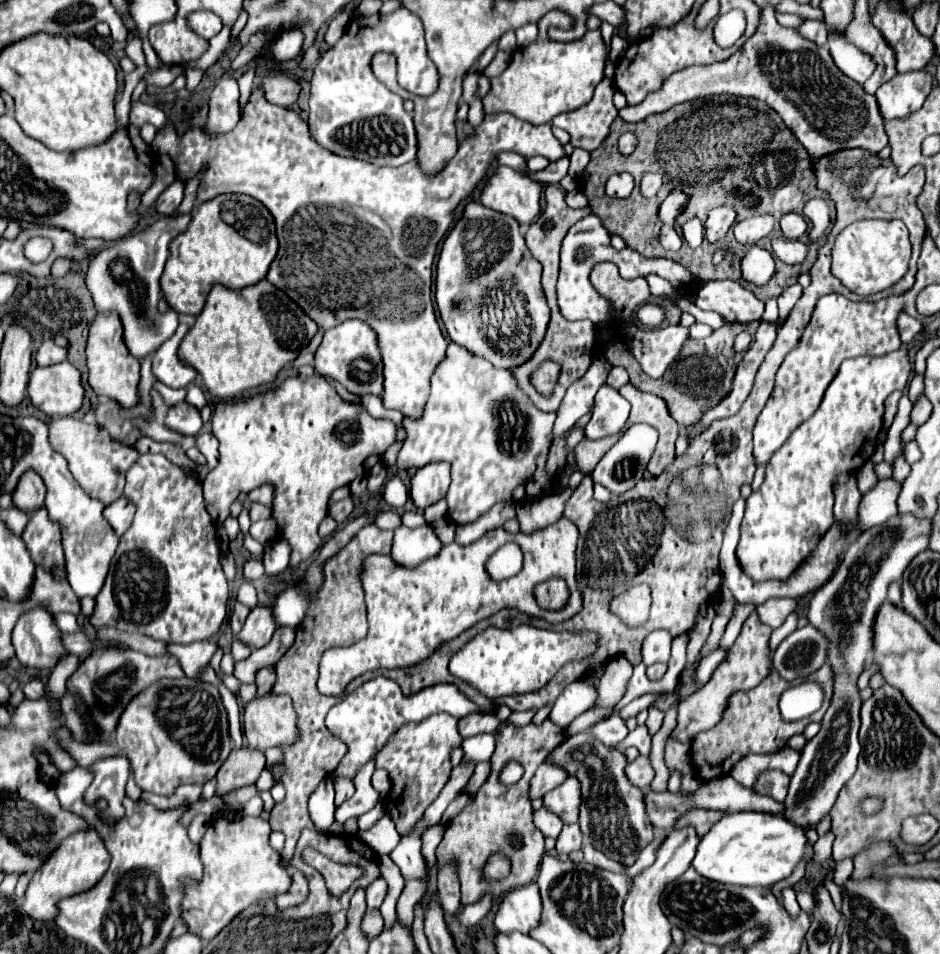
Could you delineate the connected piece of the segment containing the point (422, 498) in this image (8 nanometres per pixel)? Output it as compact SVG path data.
M431 462L411 478L411 500L419 510L445 498L451 484L451 468L445 462Z

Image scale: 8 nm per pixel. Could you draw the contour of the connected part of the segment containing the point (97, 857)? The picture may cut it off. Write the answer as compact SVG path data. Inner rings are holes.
M91 826L87 830L75 832L73 836L67 836L61 842L61 848L53 850L45 858L45 864L41 864L41 868L33 874L29 888L25 892L23 910L35 920L41 920L41 922L53 920L57 914L59 900L89 890L91 886L95 886L101 880L101 876L105 874L107 868L109 868L109 852L107 852L101 836L97 834L97 830Z

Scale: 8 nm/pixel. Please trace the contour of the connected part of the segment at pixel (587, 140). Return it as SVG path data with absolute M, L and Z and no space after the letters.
M603 78L595 88L595 96L589 104L557 116L553 120L556 127L570 134L570 143L589 152L595 150L603 138L609 134L611 122L617 118L617 108L613 106L615 84L611 78Z

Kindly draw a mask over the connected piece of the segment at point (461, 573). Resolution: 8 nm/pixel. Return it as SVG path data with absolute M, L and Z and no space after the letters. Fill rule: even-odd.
M561 518L559 522L543 530L537 530L529 536L509 534L503 528L495 528L469 546L451 542L443 546L443 550L435 558L429 558L415 568L405 568L397 564L391 556L381 554L369 556L365 560L363 572L369 634L357 644L351 644L347 648L331 648L321 656L319 664L321 694L339 696L353 678L375 668L413 666L419 660L428 658L445 640L453 640L455 636L471 628L475 622L489 618L491 614L503 608L515 608L523 614L553 622L569 620L571 616L577 614L577 608L581 608L583 602L583 594L579 590L581 587L576 581L577 538L579 538L577 526L571 520ZM507 542L519 544L523 552L523 570L513 578L495 582L489 576L485 564L495 552L495 546L503 546ZM559 576L565 580L570 595L570 588L577 588L577 596L571 596L569 604L561 612L543 610L533 596L533 588L543 580Z

